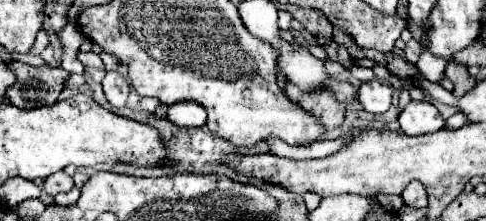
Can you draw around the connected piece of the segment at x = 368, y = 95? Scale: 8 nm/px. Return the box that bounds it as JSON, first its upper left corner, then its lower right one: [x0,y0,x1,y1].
[358,79,392,113]

